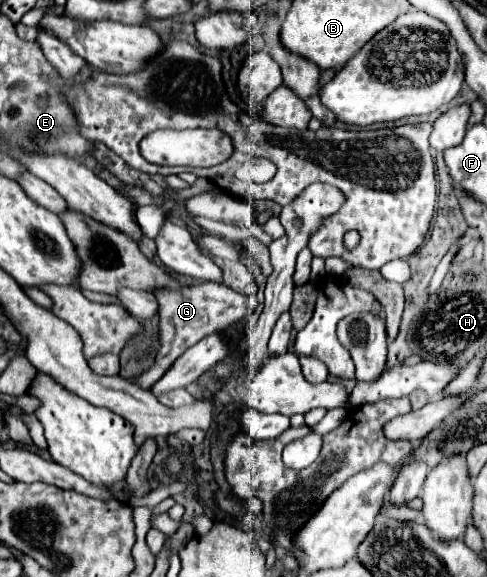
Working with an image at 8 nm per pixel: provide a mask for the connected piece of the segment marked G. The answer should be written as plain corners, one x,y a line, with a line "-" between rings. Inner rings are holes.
200,283
200,285
188,285
188,287
182,287
178,291
166,291
166,289
154,291
154,295
156,295
156,299
160,303
162,347
160,347
160,351
156,355
154,365
134,379
134,383
140,389
148,391
172,367
176,357
180,357
196,341
200,341
208,333
228,329
234,323
240,323
240,321
248,319
258,307
258,299
256,297
240,295
240,293
236,293
230,287
220,285
220,283

